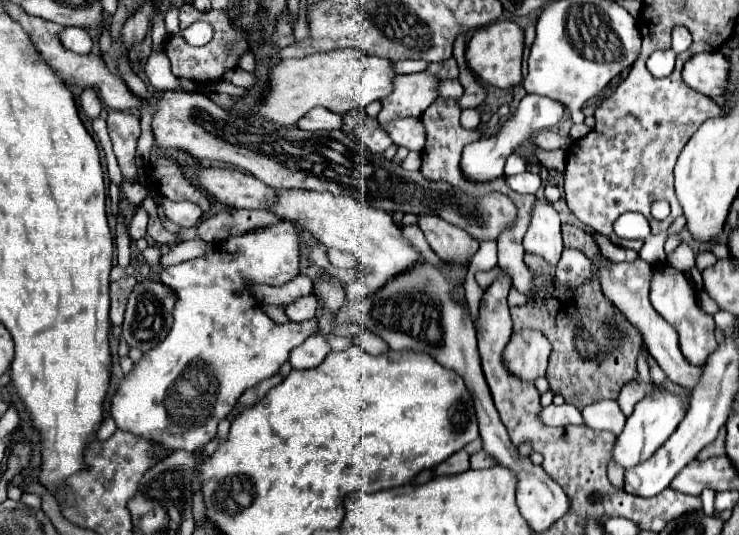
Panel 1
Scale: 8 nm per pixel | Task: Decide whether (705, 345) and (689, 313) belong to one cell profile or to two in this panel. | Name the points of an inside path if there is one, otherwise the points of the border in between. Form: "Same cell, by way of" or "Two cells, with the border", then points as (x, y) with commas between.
Same cell, by way of (699, 330)

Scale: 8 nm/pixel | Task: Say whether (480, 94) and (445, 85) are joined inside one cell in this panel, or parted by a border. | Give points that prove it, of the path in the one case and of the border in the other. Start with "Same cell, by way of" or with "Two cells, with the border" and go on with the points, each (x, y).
Two cells, with the border (458, 99), (460, 99), (464, 93), (464, 87), (462, 86), (462, 83), (459, 81), (459, 79)

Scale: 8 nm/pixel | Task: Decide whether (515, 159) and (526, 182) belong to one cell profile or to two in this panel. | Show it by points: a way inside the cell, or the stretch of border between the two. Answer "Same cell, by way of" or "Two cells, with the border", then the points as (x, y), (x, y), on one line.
Two cells, with the border (507, 177), (525, 172), (528, 168), (530, 168)

